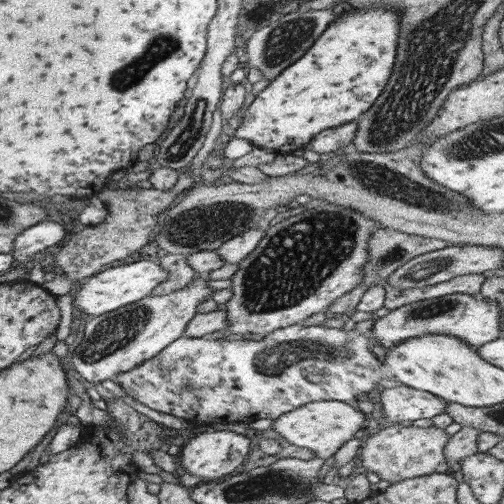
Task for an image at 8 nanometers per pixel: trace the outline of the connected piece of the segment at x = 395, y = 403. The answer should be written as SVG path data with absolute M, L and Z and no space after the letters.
M399 385L383 389L379 402L382 418L388 425L410 423L419 418L432 418L444 412L446 401L431 393Z

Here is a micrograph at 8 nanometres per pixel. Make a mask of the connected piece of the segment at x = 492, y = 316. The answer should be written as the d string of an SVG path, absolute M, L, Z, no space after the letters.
M451 294L429 300L405 304L389 310L385 316L374 320L370 338L377 340L384 349L391 348L408 338L424 334L446 334L478 347L499 338L501 310L495 301L475 300L472 295Z

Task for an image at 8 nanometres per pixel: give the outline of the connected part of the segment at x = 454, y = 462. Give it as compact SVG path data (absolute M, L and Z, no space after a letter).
M463 426L448 438L444 446L444 458L448 462L449 472L460 469L460 462L478 452L476 436L481 433L476 428Z

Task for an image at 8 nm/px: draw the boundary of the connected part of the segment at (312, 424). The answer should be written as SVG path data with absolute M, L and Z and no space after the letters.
M319 400L280 414L270 429L293 446L310 450L315 457L325 460L342 445L353 438L353 434L369 423L366 414L357 410L354 404L337 400Z

